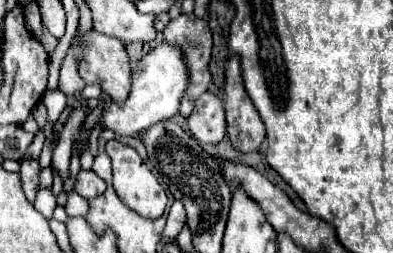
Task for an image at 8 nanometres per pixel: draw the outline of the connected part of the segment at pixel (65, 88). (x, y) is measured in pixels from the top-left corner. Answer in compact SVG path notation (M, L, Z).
M71 46L61 64L59 90L65 96L73 96L75 92L81 92L85 88L85 80L77 74L77 54L81 54L81 50L77 50L77 46Z

